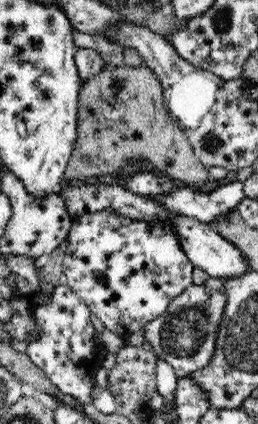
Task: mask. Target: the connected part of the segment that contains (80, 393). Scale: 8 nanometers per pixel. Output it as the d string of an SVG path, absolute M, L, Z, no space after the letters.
M63 283L54 288L52 302L37 307L33 315L35 325L39 327L39 336L27 345L26 352L30 359L61 392L83 404L91 403L92 388L97 385L95 374L108 352L101 342L101 332L106 326Z

